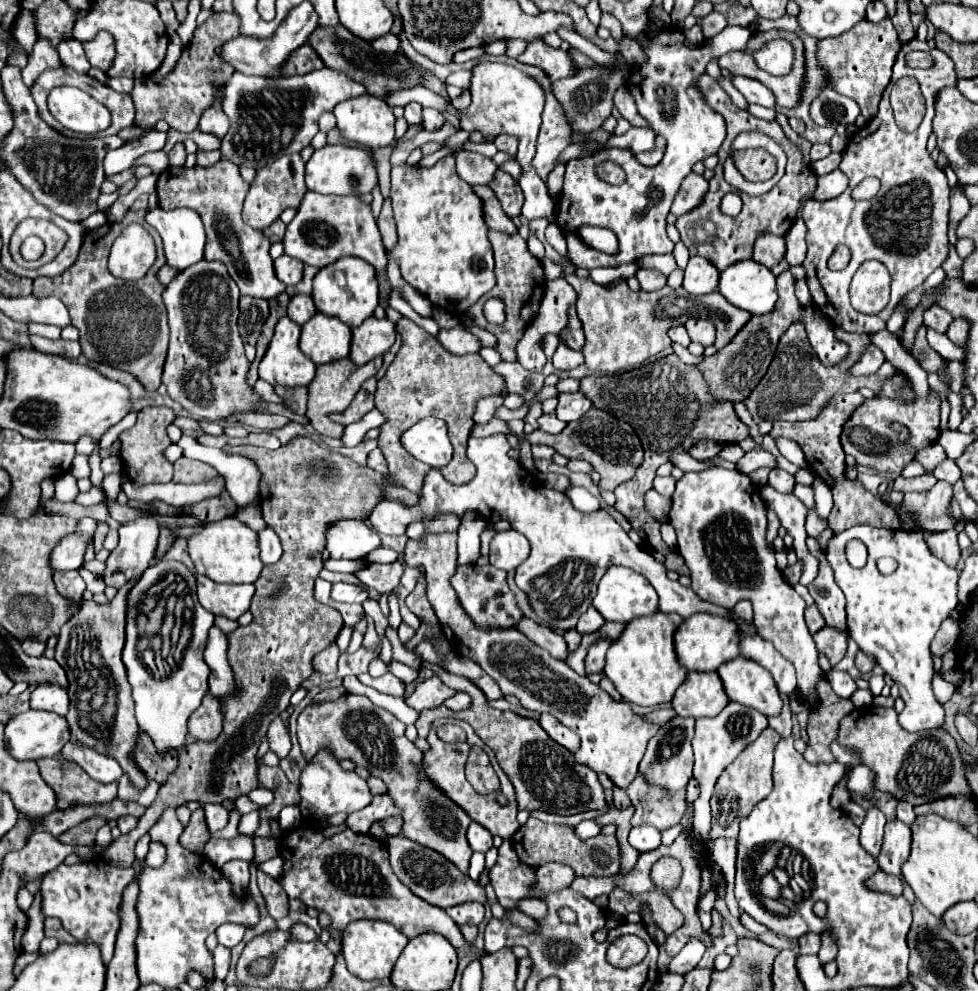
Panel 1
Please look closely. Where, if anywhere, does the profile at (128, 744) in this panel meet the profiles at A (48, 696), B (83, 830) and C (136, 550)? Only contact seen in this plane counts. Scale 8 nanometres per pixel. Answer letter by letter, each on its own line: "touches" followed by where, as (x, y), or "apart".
A: touches (69, 702)
B: apart
C: touches (125, 585)

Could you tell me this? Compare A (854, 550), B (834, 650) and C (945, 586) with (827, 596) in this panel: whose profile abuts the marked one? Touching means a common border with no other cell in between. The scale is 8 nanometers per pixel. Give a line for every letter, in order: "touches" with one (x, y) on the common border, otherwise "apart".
A: apart
B: touches (835, 630)
C: touches (838, 587)

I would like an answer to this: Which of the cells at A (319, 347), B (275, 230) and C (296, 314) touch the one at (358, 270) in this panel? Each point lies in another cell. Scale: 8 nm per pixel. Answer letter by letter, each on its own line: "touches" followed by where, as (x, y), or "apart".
A: touches (335, 317)
B: apart
C: touches (314, 303)

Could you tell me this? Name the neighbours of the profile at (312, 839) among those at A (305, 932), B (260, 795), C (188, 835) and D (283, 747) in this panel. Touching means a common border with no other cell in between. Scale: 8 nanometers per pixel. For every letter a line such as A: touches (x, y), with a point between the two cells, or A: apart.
A: apart
B: apart
C: apart
D: apart

